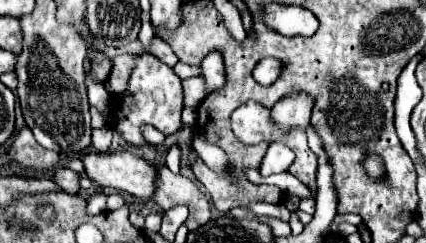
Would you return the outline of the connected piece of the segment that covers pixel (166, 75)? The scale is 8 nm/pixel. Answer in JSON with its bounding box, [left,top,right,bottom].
[115,53,183,147]

